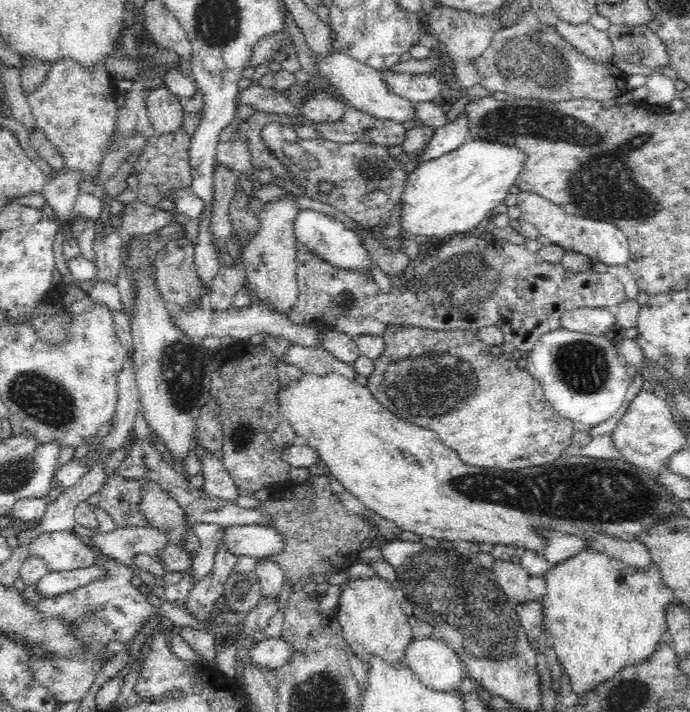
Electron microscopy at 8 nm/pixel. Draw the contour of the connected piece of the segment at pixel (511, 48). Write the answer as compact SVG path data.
M531 8L522 12L522 16L516 22L510 22L510 26L498 29L493 34L488 48L477 59L472 59L471 64L475 65L475 70L479 74L479 84L487 90L505 92L520 99L584 98L602 103L610 98L618 98L628 90L626 88L627 75L618 69L614 62L600 63L590 60L585 54L575 49L570 42L566 42L553 25L548 26L543 23Z

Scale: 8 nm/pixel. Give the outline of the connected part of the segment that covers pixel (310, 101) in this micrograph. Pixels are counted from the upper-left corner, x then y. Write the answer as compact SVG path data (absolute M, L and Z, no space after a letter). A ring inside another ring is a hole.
M318 89L317 94L308 95L299 107L304 118L315 124L338 122L348 106L326 90Z

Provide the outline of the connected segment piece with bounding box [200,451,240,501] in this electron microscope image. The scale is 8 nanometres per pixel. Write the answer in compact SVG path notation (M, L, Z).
M206 451L202 458L200 473L204 477L202 489L208 495L230 501L236 500L240 495L234 479L228 474L223 462L212 456L212 451Z

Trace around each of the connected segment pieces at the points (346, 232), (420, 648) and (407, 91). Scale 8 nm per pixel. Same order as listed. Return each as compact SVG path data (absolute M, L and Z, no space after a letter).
M300 210L295 218L294 236L297 242L302 242L304 248L308 248L308 251L325 261L327 265L344 270L362 270L371 277L372 258L368 248L361 242L356 231L348 228L333 216L315 210Z
M438 636L428 638L414 638L411 646L406 650L403 664L418 675L420 682L438 692L453 692L460 686L460 680L466 676L468 668L462 663L458 654L446 646Z
M384 70L386 82L394 94L410 99L412 103L441 101L442 85L436 74L404 74Z

